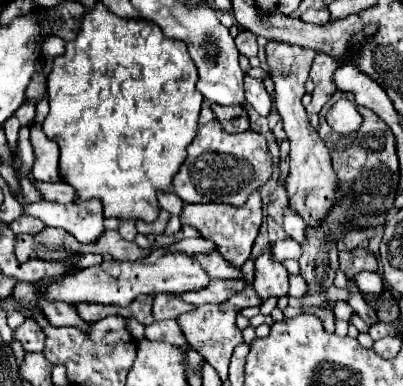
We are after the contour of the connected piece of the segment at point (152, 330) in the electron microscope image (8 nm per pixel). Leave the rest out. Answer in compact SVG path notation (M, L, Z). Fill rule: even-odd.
M176 320L152 322L150 326L146 326L144 336L146 336L146 340L152 340L152 342L158 340L158 342L168 342L168 344L176 344L176 346L186 344L186 338L180 332L180 326L176 324Z

